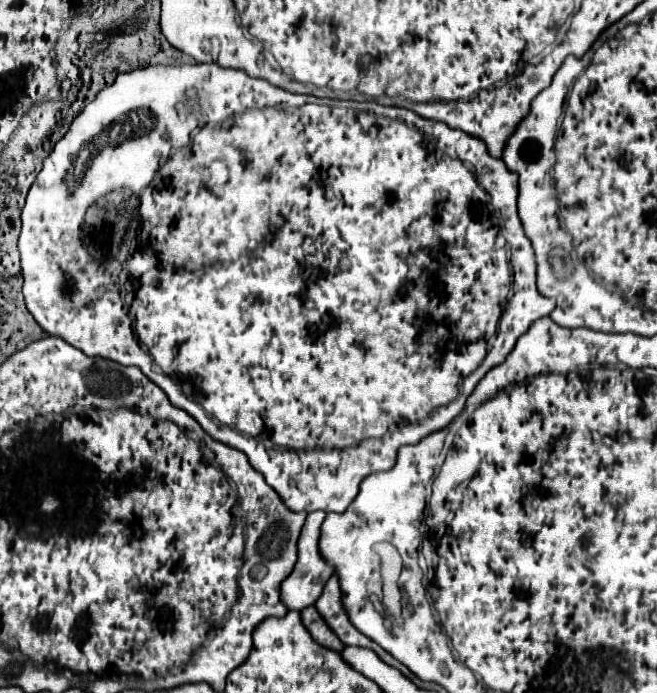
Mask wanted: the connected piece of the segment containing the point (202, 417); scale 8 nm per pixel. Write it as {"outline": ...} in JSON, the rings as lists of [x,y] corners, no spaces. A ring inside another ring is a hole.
{"outline":[[[216,62],[194,66],[148,66],[138,68],[134,72],[118,74],[116,82],[112,86],[106,86],[96,96],[96,100],[90,102],[74,118],[66,136],[54,146],[52,154],[44,160],[44,168],[38,174],[36,182],[32,184],[26,196],[26,204],[22,208],[22,232],[18,242],[24,276],[22,292],[26,308],[48,334],[66,340],[84,354],[102,356],[124,366],[138,366],[150,378],[150,382],[162,388],[176,408],[188,412],[204,428],[206,434],[210,434],[214,440],[230,448],[244,452],[254,470],[258,470],[264,476],[266,484],[276,490],[286,508],[308,514],[316,510],[322,510],[326,514],[344,512],[356,498],[358,484],[368,474],[390,470],[394,466],[396,452],[400,446],[418,444],[424,436],[428,436],[434,430],[442,430],[454,416],[462,412],[468,392],[472,392],[472,388],[476,386],[476,378],[470,378],[474,374],[472,370],[484,376],[486,364],[488,370],[502,364],[506,354],[514,348],[516,340],[530,328],[530,324],[542,316],[548,316],[554,310],[554,302],[536,290],[536,258],[516,212],[516,194],[518,194],[516,172],[508,170],[502,160],[492,158],[484,142],[472,138],[470,134],[464,134],[462,130],[450,128],[448,124],[426,120],[414,114],[412,110],[398,106],[380,106],[376,102],[344,102],[294,94],[278,86],[272,86],[266,80],[252,78],[242,70],[222,68]],[[464,160],[474,166],[476,174],[472,174],[472,170],[464,166]],[[164,162],[166,162],[164,170],[160,170],[160,176],[154,178],[154,174]],[[140,186],[148,186],[148,190],[140,194],[140,204],[138,198],[122,190],[128,188],[132,192],[140,190]],[[136,206],[138,206],[136,234],[130,240],[128,250],[130,258],[126,264],[128,278],[124,286],[122,280],[119,285],[119,279],[116,277],[120,274],[120,266],[112,266],[112,262],[108,264],[102,258],[118,254],[122,236],[132,214],[136,212]]]}

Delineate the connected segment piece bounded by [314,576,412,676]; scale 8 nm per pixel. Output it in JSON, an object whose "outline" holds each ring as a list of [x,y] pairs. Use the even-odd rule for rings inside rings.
{"outline":[[[332,576],[332,578],[326,582],[326,586],[324,586],[324,590],[322,590],[322,594],[320,594],[320,598],[316,600],[314,606],[316,606],[316,610],[320,612],[320,616],[326,620],[326,624],[332,628],[332,632],[340,638],[340,642],[344,642],[344,646],[368,648],[368,650],[376,652],[382,662],[386,662],[388,666],[400,670],[404,676],[412,674],[404,664],[400,664],[398,660],[394,660],[386,650],[382,650],[376,642],[372,642],[372,640],[366,638],[364,634],[360,634],[360,632],[350,624],[350,620],[346,618],[346,612],[344,612],[344,608],[342,608],[342,592],[340,592],[338,578],[336,578],[336,576]]]}

